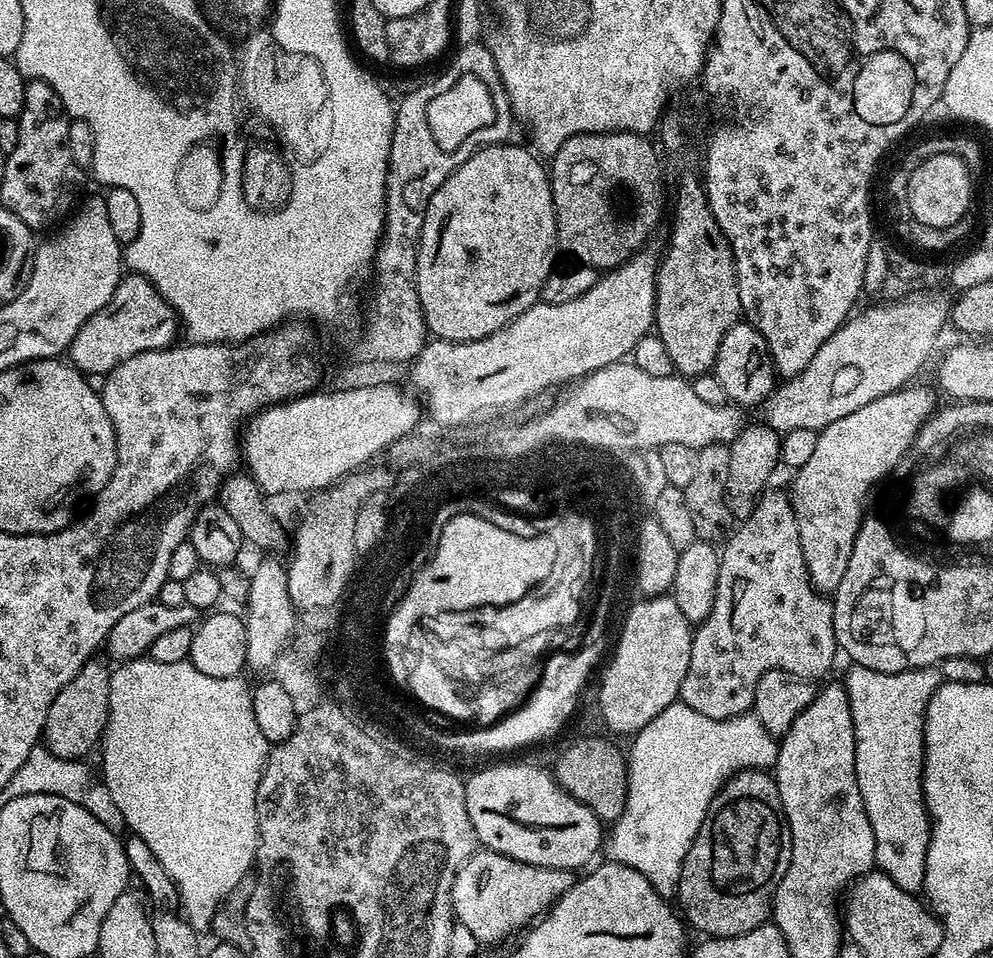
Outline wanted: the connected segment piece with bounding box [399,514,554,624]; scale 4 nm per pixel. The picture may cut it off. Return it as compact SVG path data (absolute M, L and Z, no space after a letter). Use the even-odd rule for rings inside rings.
M471 514L464 520L451 520L446 535L440 540L440 552L434 553L434 559L424 576L419 576L415 588L409 593L400 611L401 623L417 621L422 611L438 611L448 608L473 608L480 604L488 604L488 600L512 600L512 596L520 596L528 584L543 582L554 561L554 544L548 534L536 534L532 538L520 538L502 530L494 523L484 521L482 517Z

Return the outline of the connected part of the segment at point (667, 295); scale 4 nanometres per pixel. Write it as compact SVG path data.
M688 172L676 184L676 209L672 212L672 233L668 236L668 249L658 260L656 273L656 322L655 335L662 338L670 353L673 369L685 378L695 378L711 373L716 367L718 346L726 338L730 326L741 323L736 259L730 250L730 242L722 234L718 222L708 205L708 195L699 175Z

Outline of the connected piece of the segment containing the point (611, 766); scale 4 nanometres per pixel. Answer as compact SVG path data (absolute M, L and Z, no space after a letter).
M607 735L604 736L584 736L581 740L574 741L557 758L554 775L557 782L578 802L582 802L587 806L601 822L611 822L618 819L626 806L626 794L628 793L628 757L623 747L620 749L618 745L611 744L607 740L609 737Z

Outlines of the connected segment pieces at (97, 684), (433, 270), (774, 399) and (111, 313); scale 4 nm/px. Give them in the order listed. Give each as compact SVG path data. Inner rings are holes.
M100 658L87 660L82 670L78 670L78 674L74 674L62 690L58 690L58 698L50 702L50 714L46 714L42 740L58 758L78 760L87 757L87 752L101 743L104 727L108 724L111 677L109 665L104 665Z
M505 142L503 144L491 144L482 150L478 150L430 198L426 206L426 214L420 231L420 245L416 251L416 289L418 290L418 302L422 302L424 321L429 333L437 340L453 340L454 342L470 342L478 338L486 338L494 334L502 326L509 324L518 314L522 314L528 308L532 308L540 300L540 291L551 274L553 268L557 267L558 245L556 242L556 215L554 214L554 202L552 201L552 182L550 172L544 168L541 157L535 151L523 148L520 144Z
M916 292L913 296L904 296L889 304L876 304L865 312L859 312L849 315L840 329L829 340L822 342L818 354L810 358L810 366L806 366L802 374L785 379L764 401L762 420L769 428L781 434L790 430L819 432L830 426L830 422L838 422L838 418L846 418L846 414L854 414L854 410L862 410L862 406L874 402L874 398L882 398L911 385L920 367L927 362L944 324L946 328L950 320L949 301L939 300L932 292Z
M128 274L121 279L110 302L106 302L106 306L102 306L102 310L91 316L82 330L78 330L67 355L71 363L85 374L107 374L134 354L173 347L177 343L176 332L178 336L178 317L166 298L162 298L145 276Z

